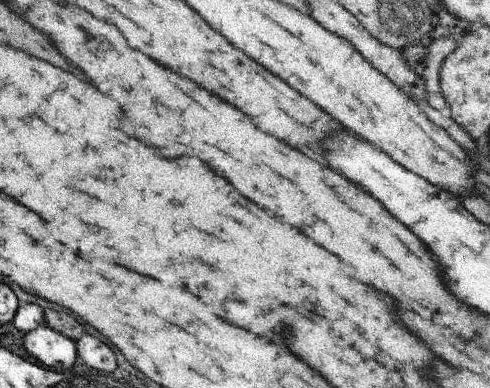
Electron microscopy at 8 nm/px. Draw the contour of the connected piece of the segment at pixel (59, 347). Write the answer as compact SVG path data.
M45 323L23 337L24 347L38 363L52 370L64 371L76 363L76 343Z

